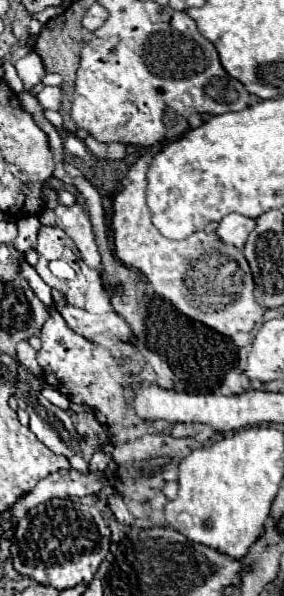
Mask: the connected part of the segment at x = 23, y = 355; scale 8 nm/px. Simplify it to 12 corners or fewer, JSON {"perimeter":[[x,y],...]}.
{"perimeter":[[19,342],[17,360],[21,366],[41,374],[35,350],[29,342]]}

